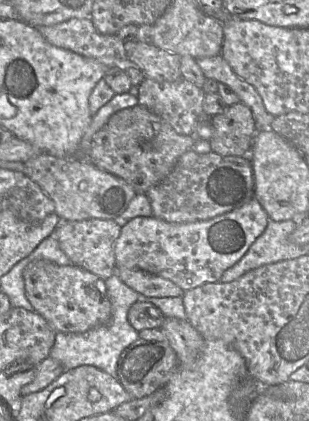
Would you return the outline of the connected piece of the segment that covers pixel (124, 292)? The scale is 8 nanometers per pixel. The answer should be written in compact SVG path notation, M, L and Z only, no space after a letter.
M116 274L105 279L107 295L111 302L110 319L81 333L56 332L50 356L59 361L65 370L81 365L93 365L117 378L117 363L122 351L139 339L137 331L128 321L128 311L138 301L139 293L126 285Z

